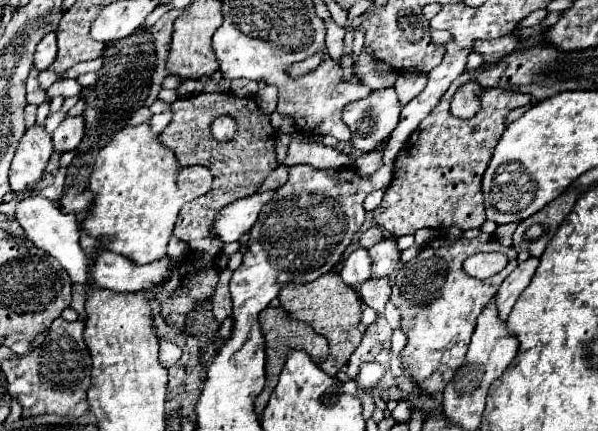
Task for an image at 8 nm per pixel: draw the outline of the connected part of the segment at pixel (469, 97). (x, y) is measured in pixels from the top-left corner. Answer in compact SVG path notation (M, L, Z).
M476 81L464 83L452 99L452 115L460 119L470 119L472 115L476 115L480 109L480 99L478 99L480 91L482 87L476 85Z

